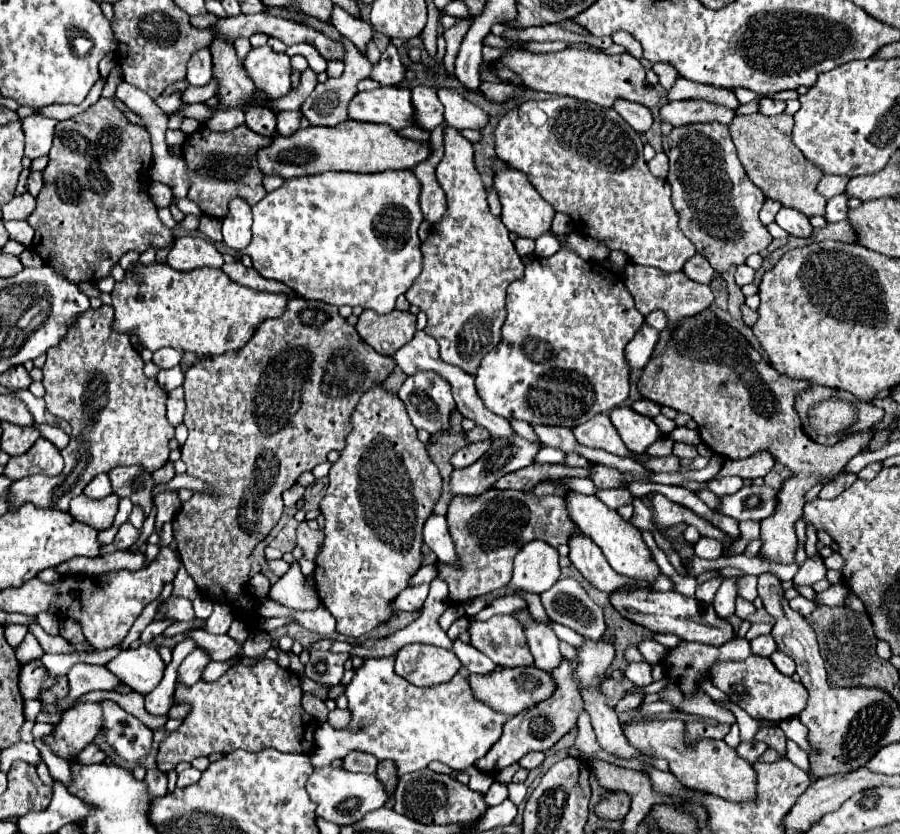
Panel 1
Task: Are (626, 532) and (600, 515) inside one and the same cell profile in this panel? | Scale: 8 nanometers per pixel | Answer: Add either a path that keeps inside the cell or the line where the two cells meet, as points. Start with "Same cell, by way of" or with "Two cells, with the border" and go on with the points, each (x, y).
Same cell, by way of (611, 533)

